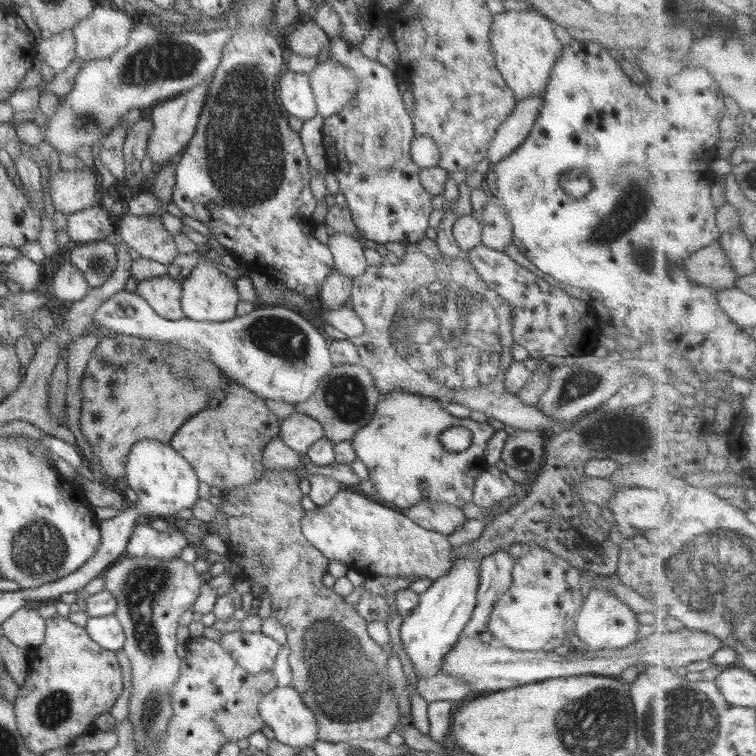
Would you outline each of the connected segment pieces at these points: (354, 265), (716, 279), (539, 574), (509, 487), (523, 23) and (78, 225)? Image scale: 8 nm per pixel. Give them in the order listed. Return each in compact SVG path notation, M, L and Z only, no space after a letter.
M334 233L329 236L328 248L333 254L333 268L349 278L356 278L368 268L365 245L361 238L349 234Z
M721 240L694 253L687 260L686 270L696 282L717 291L738 287L741 277Z
M531 545L527 547L522 556L516 560L512 570L512 585L506 593L496 601L490 619L488 619L488 632L492 634L495 643L502 644L512 650L554 652L560 646L568 646L568 634L574 634L575 617L580 613L584 598L580 592L580 568L562 559L560 556L548 551L544 547Z
M496 465L488 466L476 477L473 502L482 509L489 509L515 494L516 485L517 482Z
M530 9L506 11L494 14L489 34L490 46L495 54L495 67L506 85L512 89L516 101L540 95L550 80L552 66L563 51L560 39L554 34L556 24L543 14Z
M100 203L94 204L92 208L68 214L67 222L66 231L74 242L87 243L112 238L111 216Z

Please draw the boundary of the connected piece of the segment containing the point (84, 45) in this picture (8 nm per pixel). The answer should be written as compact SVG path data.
M95 5L88 18L81 20L72 32L75 36L75 59L74 62L80 62L83 65L89 60L100 60L108 58L129 42L130 31L135 27L136 18L127 14L121 7L118 10L111 6L102 7Z

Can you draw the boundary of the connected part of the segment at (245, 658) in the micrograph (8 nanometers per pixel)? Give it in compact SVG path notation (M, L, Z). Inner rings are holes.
M261 632L224 633L219 643L252 674L272 670L281 649L280 643Z

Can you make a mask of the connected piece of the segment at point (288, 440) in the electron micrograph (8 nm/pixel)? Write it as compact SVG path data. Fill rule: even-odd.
M294 412L284 419L279 426L279 436L286 446L299 455L307 454L307 450L324 437L323 426L318 419L301 412Z

